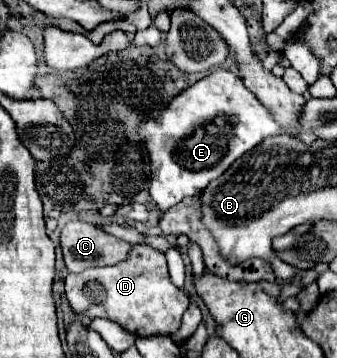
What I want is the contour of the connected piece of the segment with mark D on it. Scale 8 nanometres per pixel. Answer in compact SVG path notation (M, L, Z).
M146 245L132 247L130 257L114 267L90 267L78 275L68 275L66 297L78 315L110 319L136 337L172 335L190 305L188 295L170 281L164 253Z

